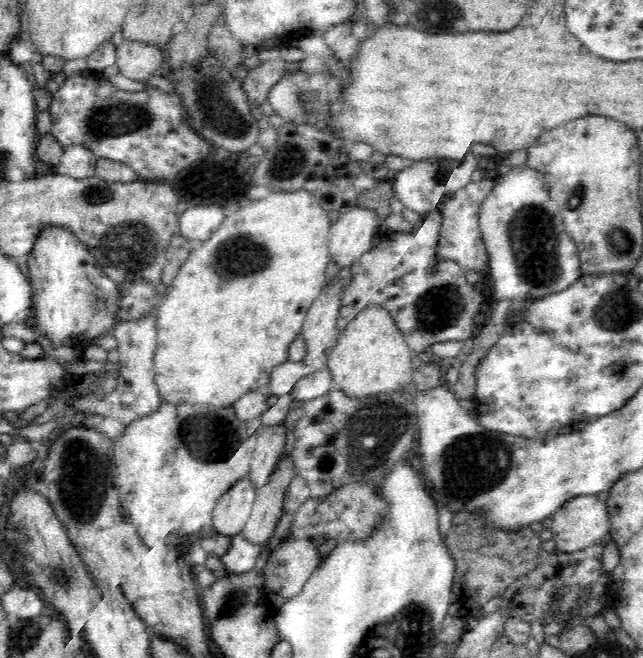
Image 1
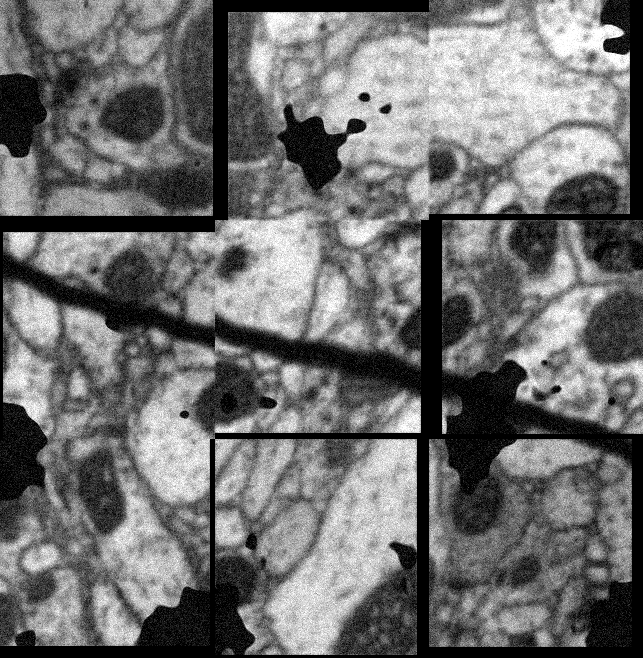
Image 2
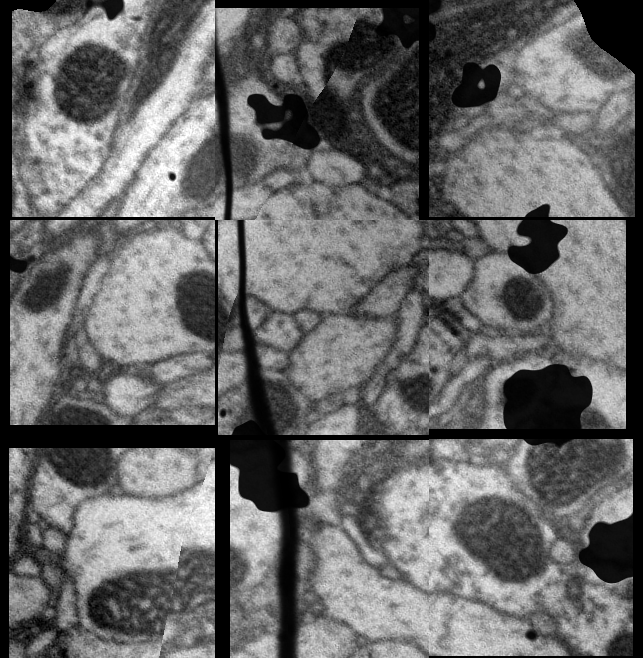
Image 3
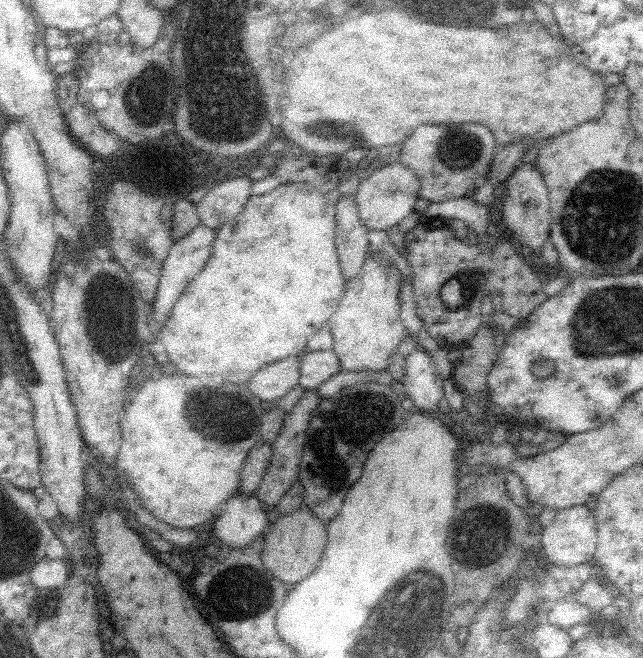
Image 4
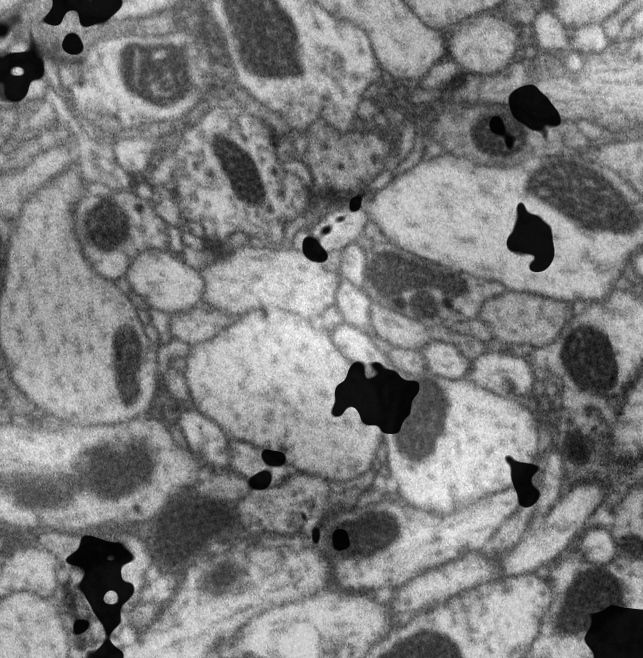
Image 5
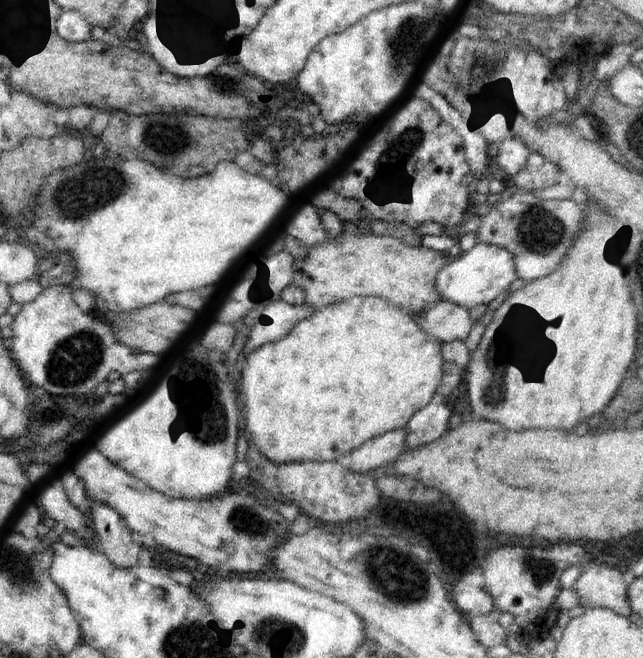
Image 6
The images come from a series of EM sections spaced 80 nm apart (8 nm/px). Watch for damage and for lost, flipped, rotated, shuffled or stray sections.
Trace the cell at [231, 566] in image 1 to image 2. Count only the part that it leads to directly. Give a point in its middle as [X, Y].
[228, 526]

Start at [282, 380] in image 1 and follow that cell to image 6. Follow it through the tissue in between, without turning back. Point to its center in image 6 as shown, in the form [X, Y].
[277, 270]

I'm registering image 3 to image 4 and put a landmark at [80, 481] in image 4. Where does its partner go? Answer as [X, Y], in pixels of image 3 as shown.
[69, 240]

